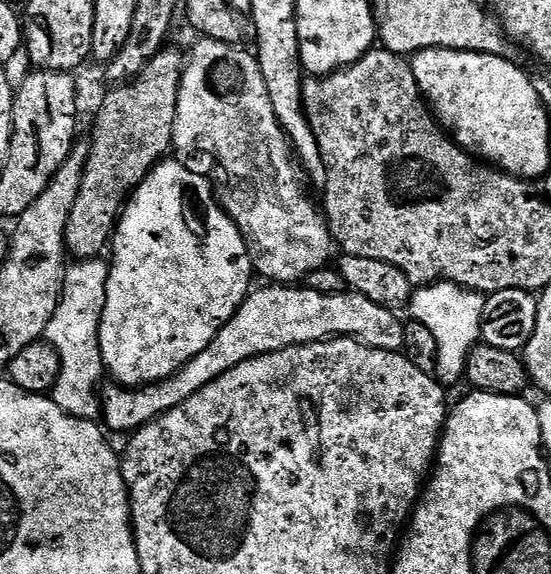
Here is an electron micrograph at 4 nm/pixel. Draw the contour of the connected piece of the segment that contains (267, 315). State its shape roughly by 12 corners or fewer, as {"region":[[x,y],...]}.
{"region":[[252,290],[211,344],[148,387],[104,386],[134,433],[258,355],[350,337],[399,351],[403,323],[354,293]]}

